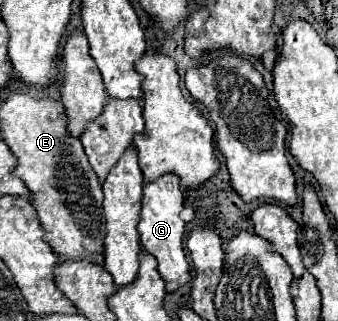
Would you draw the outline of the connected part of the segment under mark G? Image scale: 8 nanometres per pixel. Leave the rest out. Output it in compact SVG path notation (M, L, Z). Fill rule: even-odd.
M165 174L153 184L145 184L143 188L143 208L141 208L141 222L139 234L143 250L157 258L157 270L165 280L167 292L177 292L191 280L189 262L183 250L183 236L185 236L185 222L181 220L183 210L183 190L179 186L179 178L173 174Z

